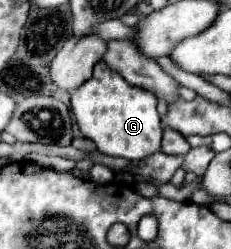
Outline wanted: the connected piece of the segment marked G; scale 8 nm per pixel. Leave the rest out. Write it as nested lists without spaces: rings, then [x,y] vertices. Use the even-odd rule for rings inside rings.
[[[104,61],[94,67],[92,77],[70,93],[70,105],[80,133],[96,143],[104,155],[124,157],[128,161],[142,161],[160,151],[162,127],[156,111],[156,97],[144,89],[136,89],[110,69]]]

